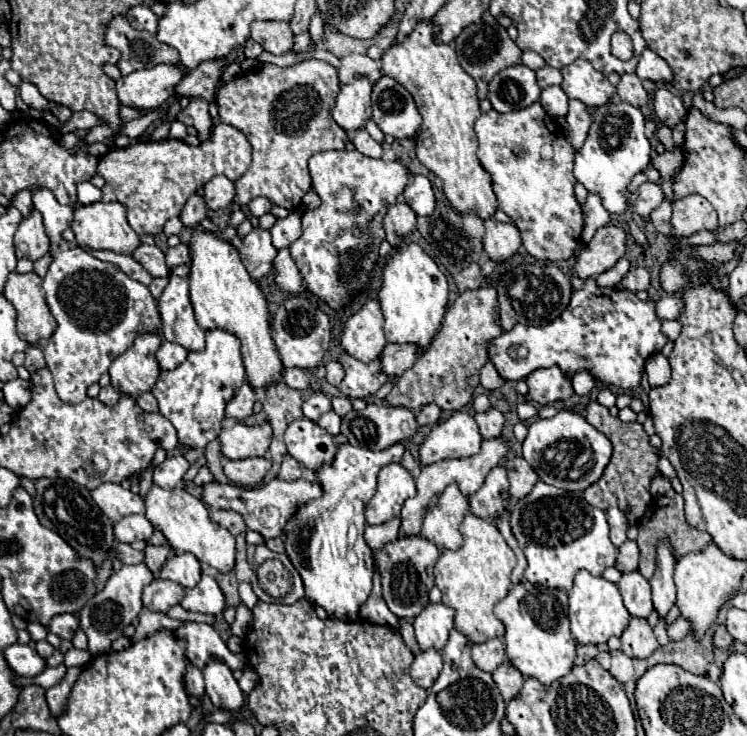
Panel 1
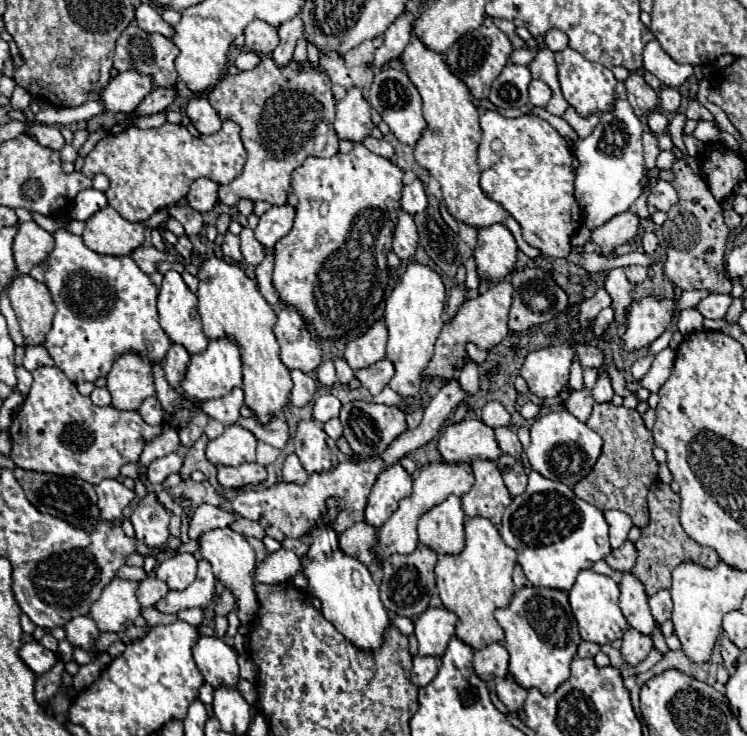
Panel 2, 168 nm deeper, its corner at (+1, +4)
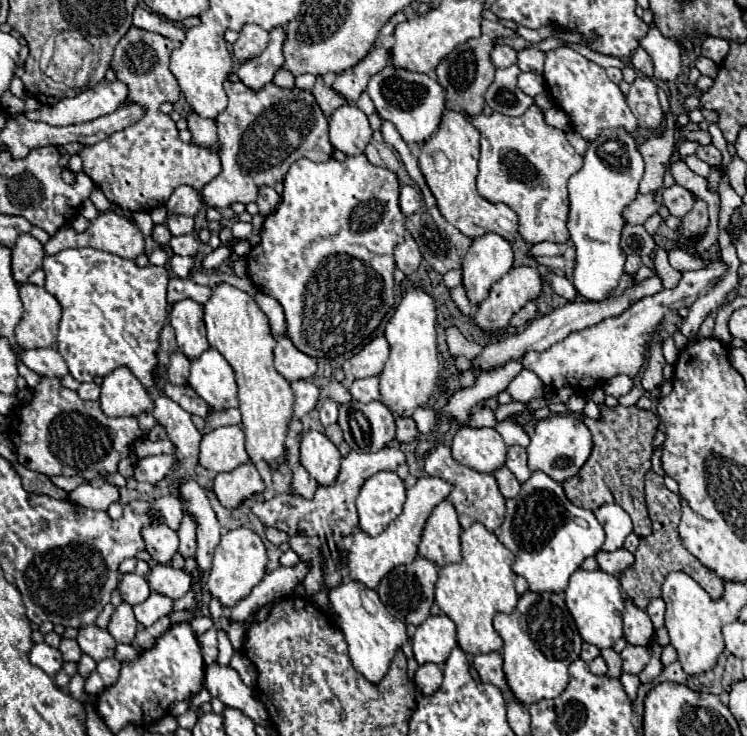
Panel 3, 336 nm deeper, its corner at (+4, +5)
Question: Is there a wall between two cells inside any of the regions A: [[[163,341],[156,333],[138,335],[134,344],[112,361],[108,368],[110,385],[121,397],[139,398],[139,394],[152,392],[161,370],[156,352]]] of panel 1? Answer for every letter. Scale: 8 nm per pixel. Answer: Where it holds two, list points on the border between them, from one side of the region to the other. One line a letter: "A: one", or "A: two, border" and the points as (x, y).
A: one

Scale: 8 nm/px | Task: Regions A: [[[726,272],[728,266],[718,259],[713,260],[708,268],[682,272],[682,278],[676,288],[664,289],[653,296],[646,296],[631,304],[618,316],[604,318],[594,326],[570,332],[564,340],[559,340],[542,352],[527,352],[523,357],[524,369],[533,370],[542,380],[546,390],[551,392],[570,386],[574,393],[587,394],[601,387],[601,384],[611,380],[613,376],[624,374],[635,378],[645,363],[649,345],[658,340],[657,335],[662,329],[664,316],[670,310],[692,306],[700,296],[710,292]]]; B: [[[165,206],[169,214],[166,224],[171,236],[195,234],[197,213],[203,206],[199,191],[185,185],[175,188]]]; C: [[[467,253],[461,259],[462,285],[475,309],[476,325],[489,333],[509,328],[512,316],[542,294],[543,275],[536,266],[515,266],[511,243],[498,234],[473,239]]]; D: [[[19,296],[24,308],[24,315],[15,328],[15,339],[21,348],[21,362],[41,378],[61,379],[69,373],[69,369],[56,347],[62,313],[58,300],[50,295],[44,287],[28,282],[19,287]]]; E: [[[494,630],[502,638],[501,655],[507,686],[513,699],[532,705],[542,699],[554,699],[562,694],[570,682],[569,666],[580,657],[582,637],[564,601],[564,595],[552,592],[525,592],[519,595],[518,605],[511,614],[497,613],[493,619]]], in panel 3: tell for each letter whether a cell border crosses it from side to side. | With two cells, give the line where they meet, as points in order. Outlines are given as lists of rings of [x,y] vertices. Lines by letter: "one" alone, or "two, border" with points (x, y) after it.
A: one
B: two, border (169, 215), (182, 214), (196, 218)
C: two, border (514, 266), (489, 288), (488, 294), (474, 308)
D: two, border (55, 346), (38, 347), (21, 350)
E: one

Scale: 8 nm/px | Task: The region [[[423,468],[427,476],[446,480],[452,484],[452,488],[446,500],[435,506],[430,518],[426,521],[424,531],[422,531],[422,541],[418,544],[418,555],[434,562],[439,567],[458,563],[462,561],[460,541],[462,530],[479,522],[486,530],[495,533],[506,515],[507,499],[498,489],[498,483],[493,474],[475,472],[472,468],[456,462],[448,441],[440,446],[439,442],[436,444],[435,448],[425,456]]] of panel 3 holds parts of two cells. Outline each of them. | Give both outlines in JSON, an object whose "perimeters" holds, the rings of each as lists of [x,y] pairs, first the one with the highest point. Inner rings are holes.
{"perimeters":[[[[448,441],[440,444],[440,446],[439,442],[436,444],[435,448],[425,456],[423,468],[427,476],[446,480],[446,482],[452,484],[451,492],[446,500],[454,506],[458,515],[458,523],[460,523],[462,529],[470,528],[476,522],[484,525],[489,532],[495,533],[499,529],[506,515],[507,499],[502,496],[500,489],[498,489],[498,483],[496,483],[493,474],[475,472],[472,468],[456,462]]],[[[448,500],[440,502],[426,521],[418,555],[439,567],[462,561],[462,530],[454,506]]]]}

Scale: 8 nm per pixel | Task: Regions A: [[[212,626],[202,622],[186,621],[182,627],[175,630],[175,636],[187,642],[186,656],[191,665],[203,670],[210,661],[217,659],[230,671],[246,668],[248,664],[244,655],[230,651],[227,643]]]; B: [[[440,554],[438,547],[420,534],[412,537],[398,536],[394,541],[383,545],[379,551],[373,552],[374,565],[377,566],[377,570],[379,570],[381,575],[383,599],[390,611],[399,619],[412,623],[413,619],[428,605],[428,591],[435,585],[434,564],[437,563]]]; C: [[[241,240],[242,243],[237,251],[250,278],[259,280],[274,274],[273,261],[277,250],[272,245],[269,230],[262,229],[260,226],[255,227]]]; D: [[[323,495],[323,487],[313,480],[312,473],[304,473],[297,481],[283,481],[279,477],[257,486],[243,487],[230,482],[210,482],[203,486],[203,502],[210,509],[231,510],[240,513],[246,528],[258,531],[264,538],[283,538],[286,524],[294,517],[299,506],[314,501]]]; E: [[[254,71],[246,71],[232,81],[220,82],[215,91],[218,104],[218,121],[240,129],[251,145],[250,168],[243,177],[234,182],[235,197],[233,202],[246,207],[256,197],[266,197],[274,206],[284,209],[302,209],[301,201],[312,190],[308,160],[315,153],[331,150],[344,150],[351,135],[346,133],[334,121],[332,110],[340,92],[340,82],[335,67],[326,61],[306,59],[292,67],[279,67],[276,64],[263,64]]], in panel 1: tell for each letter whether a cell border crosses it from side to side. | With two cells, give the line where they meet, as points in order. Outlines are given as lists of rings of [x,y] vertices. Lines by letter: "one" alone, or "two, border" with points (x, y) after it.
A: one
B: one
C: one
D: one
E: one

